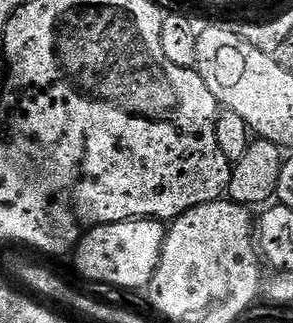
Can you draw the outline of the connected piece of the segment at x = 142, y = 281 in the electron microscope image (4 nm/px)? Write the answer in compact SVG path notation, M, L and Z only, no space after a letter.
M154 219L98 225L84 233L83 240L75 246L75 265L91 281L104 281L115 289L146 290L153 279L153 271L157 271L166 234L164 222Z

